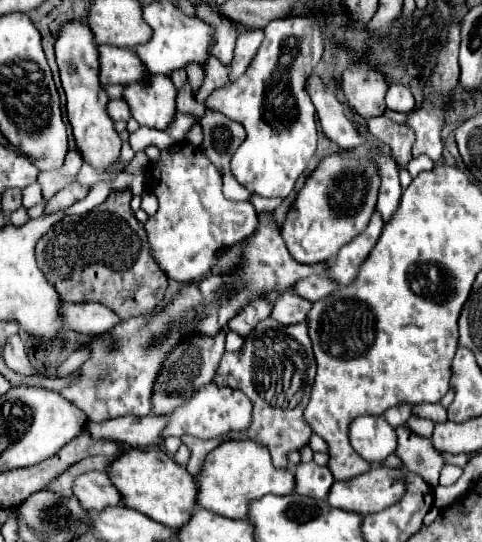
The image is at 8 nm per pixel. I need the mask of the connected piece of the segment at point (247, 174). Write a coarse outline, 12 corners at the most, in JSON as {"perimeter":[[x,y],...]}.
{"perimeter":[[317,18],[273,20],[205,110],[247,130],[231,172],[287,198],[317,146]]}

